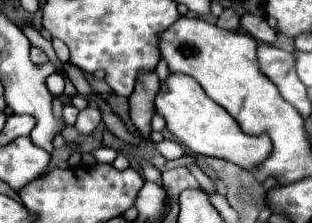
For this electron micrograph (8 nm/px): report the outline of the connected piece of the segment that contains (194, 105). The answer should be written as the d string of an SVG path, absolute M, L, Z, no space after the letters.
M169 74L155 98L155 112L165 118L167 130L193 154L215 156L239 164L245 170L261 164L271 152L271 140L267 136L247 136L239 124L229 116L225 108L215 104L199 86L197 80L185 74Z

